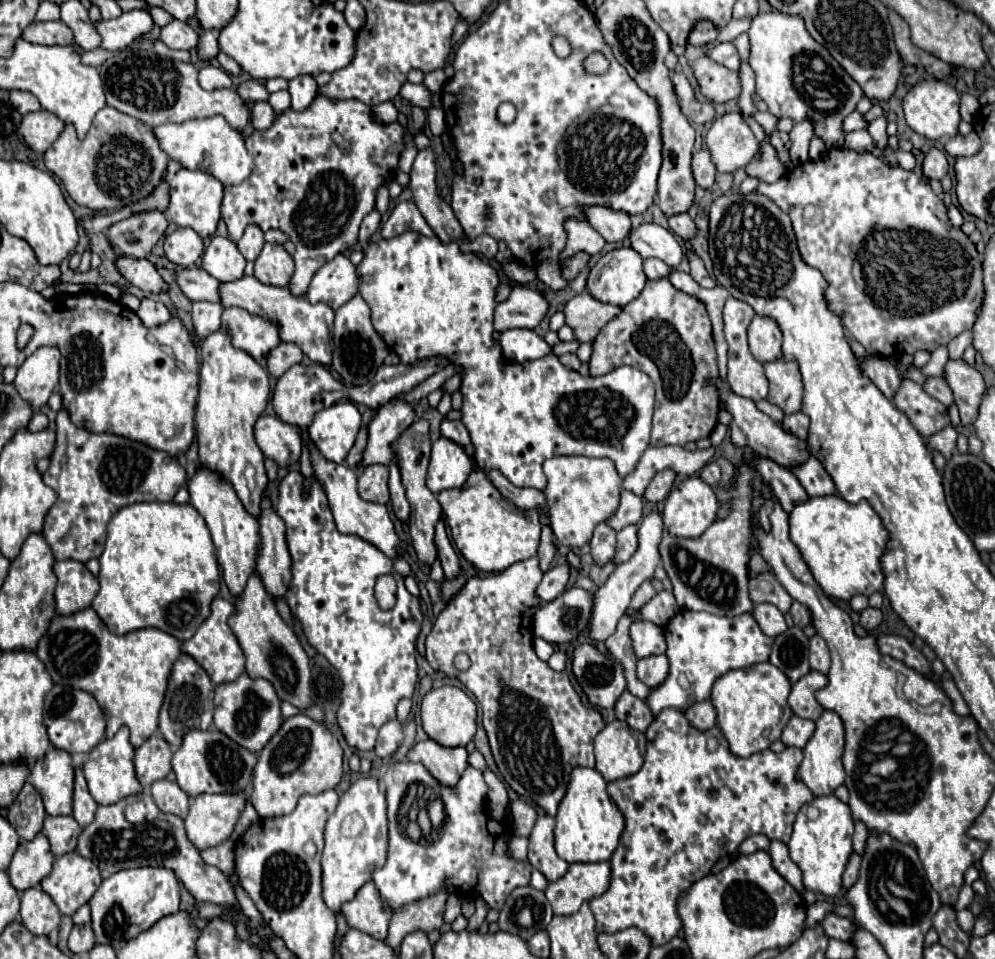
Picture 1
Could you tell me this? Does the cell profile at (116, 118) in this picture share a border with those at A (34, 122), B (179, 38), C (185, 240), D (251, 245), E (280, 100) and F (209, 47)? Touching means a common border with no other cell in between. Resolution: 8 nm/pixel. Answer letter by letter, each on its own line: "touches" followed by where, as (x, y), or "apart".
A: touches (54, 141)
B: apart
C: apart
D: apart
E: apart
F: apart

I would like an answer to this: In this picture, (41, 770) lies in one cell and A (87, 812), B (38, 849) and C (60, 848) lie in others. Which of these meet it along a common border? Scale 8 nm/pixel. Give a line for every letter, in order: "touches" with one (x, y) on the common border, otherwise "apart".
A: touches (72, 791)
B: apart
C: touches (58, 815)

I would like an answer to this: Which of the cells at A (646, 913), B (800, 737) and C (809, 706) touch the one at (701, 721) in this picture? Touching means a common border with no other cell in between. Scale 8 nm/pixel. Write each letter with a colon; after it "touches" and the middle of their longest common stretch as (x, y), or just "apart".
A: touches (695, 725)
B: apart
C: apart

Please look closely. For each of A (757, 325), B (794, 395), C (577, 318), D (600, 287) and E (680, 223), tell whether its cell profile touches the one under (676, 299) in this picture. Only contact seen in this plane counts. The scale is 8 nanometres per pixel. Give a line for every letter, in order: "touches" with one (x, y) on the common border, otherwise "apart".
A: apart
B: apart
C: touches (607, 323)
D: touches (637, 296)
E: apart

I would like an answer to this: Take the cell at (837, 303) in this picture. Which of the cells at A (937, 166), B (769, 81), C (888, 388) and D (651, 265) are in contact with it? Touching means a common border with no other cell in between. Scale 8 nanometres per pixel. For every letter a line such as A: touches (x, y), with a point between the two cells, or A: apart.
A: touches (921, 170)
B: touches (834, 148)
C: touches (883, 357)
D: apart

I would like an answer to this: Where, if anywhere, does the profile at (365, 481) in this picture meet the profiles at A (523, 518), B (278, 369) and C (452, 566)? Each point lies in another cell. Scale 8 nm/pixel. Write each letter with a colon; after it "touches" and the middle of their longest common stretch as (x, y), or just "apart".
A: apart
B: apart
C: apart

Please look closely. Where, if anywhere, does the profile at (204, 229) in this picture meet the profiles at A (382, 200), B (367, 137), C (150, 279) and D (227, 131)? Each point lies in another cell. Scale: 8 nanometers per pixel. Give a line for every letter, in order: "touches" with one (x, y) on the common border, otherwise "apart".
A: apart
B: touches (221, 203)
C: apart
D: touches (207, 173)

